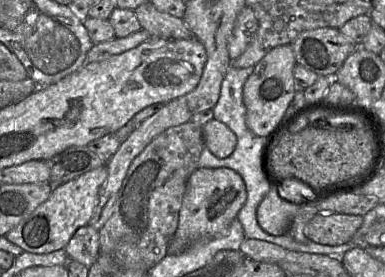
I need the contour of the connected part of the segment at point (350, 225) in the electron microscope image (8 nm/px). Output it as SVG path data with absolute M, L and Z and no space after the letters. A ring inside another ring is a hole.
M317 213L305 226L305 235L321 245L338 246L350 242L362 226L363 216Z

